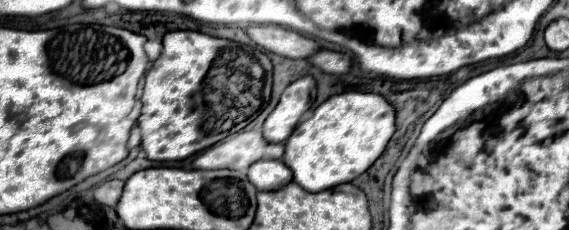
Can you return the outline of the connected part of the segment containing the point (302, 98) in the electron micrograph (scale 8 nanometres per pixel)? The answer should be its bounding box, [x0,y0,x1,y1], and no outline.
[264,76,316,144]

